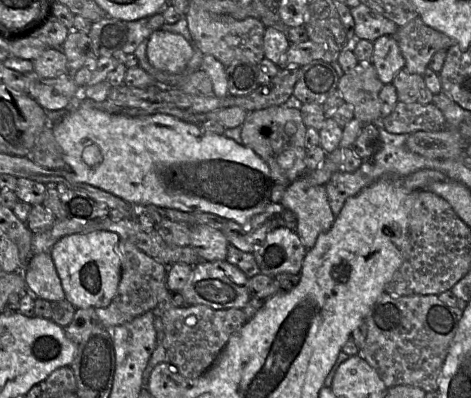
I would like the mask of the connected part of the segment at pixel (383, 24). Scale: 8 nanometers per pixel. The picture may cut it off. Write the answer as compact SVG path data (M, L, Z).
M362 3L350 8L350 12L355 22L354 36L356 39L374 42L380 36L394 36L398 30L394 22Z

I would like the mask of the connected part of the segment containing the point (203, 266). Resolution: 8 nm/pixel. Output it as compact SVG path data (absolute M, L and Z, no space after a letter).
M226 260L224 261L202 261L193 265L190 277L181 290L181 294L186 305L204 305L212 309L228 309L240 308L243 309L252 298L252 295L247 287L248 277L233 264Z

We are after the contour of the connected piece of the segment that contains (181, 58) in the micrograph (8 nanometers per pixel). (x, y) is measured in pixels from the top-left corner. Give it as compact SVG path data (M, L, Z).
M156 30L148 38L148 61L160 71L177 74L185 68L191 57L192 49L180 34Z

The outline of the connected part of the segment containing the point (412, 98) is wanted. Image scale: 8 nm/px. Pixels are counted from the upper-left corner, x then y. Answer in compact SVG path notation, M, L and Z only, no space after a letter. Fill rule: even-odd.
M405 67L401 69L392 81L397 91L399 101L404 103L433 103L433 94L425 84L422 75L410 73Z

